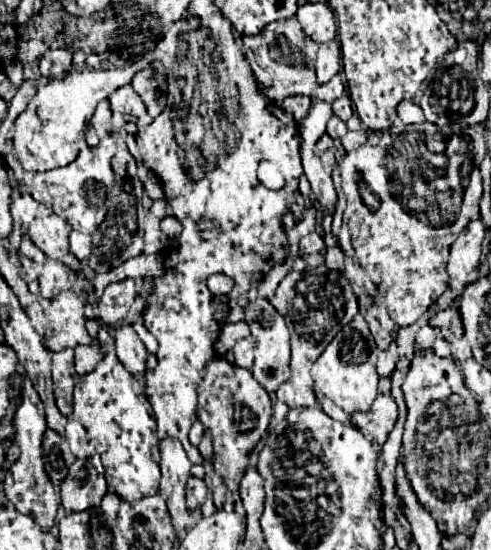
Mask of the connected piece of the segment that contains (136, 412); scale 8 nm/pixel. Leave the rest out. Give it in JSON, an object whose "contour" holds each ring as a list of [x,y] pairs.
{"contour":[[[103,356],[93,372],[87,372],[77,380],[73,390],[73,412],[65,424],[65,440],[77,458],[87,458],[93,454],[101,458],[111,492],[121,496],[125,502],[133,504],[143,496],[159,492],[159,438],[151,404],[145,398],[141,384],[121,366],[117,356]]]}

